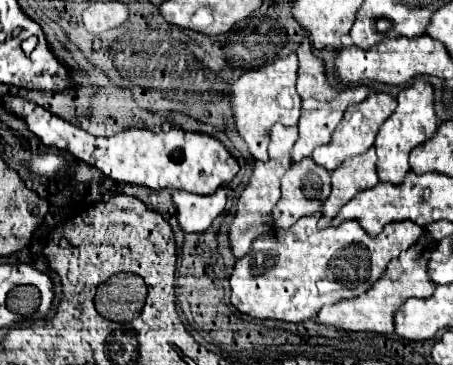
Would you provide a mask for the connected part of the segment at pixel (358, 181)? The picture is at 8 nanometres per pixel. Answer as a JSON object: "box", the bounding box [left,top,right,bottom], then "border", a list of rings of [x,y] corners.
{"box":[322,148,378,220],"border":[[[370,148],[370,152],[364,152],[362,156],[344,160],[332,172],[332,192],[324,202],[322,218],[332,220],[348,200],[352,200],[362,190],[374,188],[376,184],[378,184],[378,174],[376,174],[374,148]]]}

